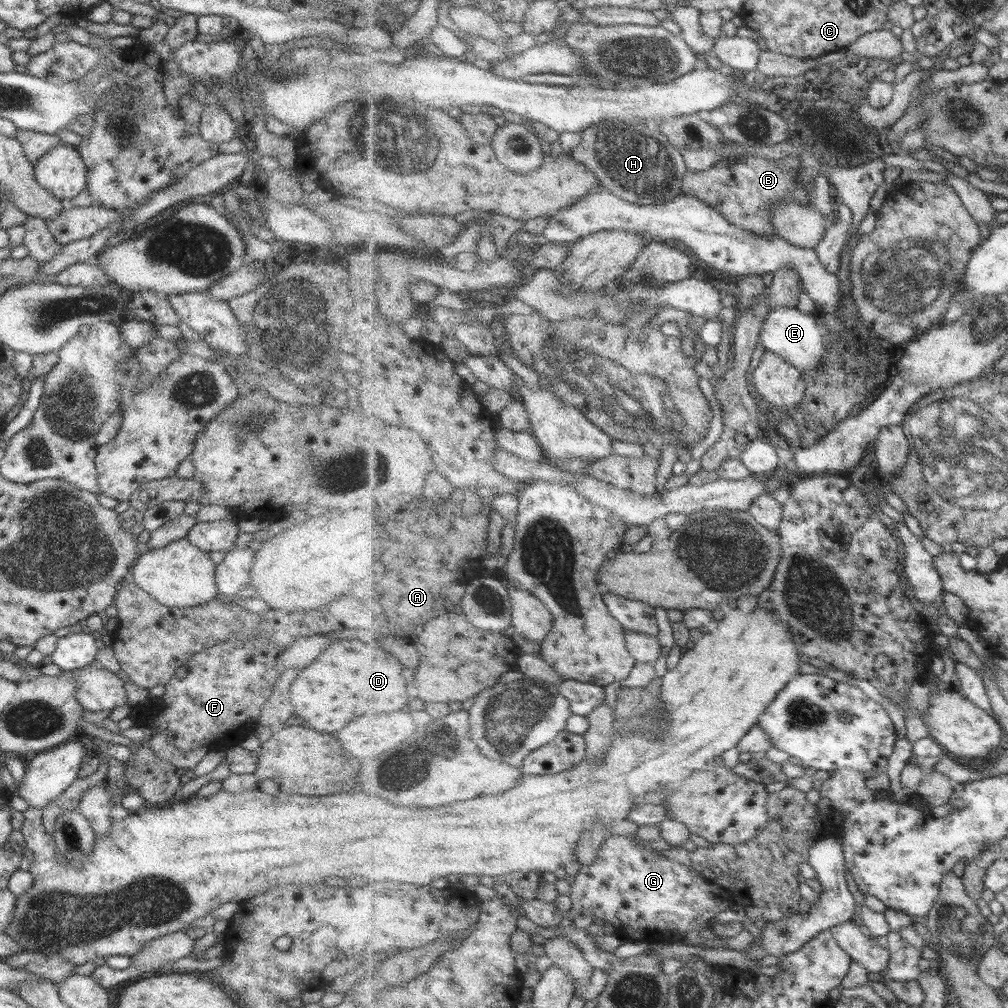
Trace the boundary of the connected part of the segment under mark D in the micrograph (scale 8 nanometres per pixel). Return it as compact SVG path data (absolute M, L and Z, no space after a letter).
M342 640L330 644L308 668L294 680L290 692L296 700L296 712L314 728L334 732L362 714L398 712L408 706L408 680L402 674L402 662L388 650L360 640Z

